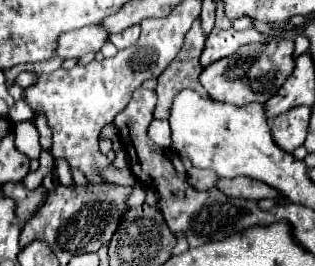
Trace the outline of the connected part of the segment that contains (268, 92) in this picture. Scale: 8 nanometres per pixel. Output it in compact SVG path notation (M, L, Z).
M267 35L267 43L247 43L239 47L239 51L231 57L223 57L203 69L199 81L207 95L215 101L225 101L233 105L247 105L247 103L265 103L275 95L275 91L285 83L295 67L293 59L295 43L281 35Z

